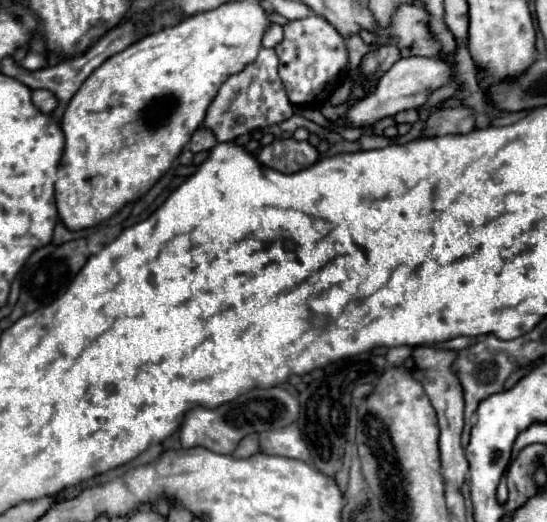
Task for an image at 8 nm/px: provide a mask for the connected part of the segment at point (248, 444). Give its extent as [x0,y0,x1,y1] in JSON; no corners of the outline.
[232,434,258,458]

